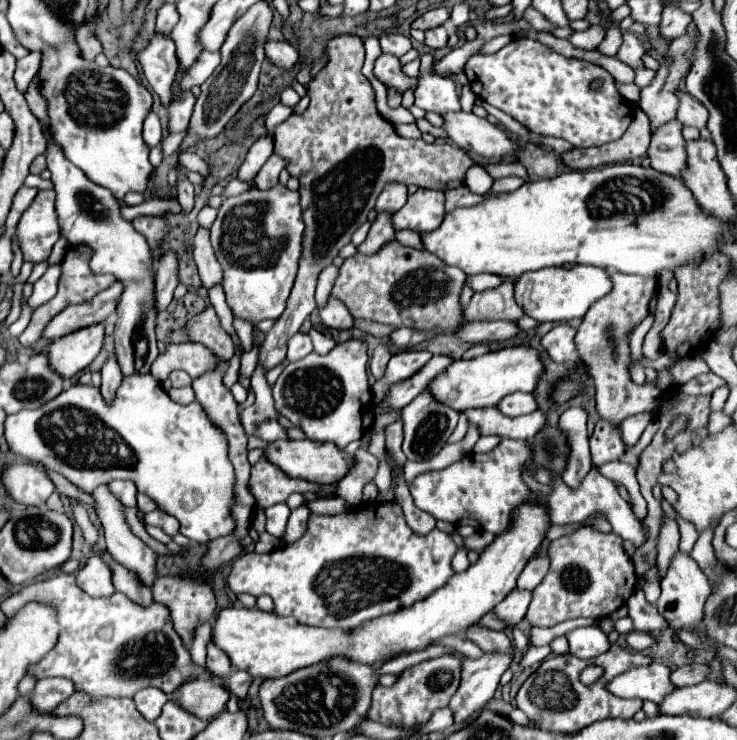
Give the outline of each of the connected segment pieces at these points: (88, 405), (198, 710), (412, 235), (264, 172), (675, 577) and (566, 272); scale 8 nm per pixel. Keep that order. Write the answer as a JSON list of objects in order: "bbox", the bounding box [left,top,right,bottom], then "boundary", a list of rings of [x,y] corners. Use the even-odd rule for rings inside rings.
[{"bbox":[5,374,235,542],"boundary":[[[141,374],[141,376],[125,376],[121,386],[117,388],[115,392],[115,398],[111,402],[105,402],[99,388],[91,386],[91,384],[71,384],[69,388],[65,388],[59,396],[55,396],[53,400],[45,402],[41,408],[35,408],[35,410],[21,410],[17,414],[11,414],[5,422],[5,438],[7,438],[7,444],[9,448],[15,452],[15,454],[21,454],[25,460],[31,460],[31,462],[37,462],[45,468],[51,468],[59,474],[63,474],[67,480],[71,480],[73,484],[77,484],[81,490],[85,492],[93,492],[93,488],[101,486],[101,484],[107,484],[111,480],[133,480],[137,484],[137,490],[147,494],[149,498],[153,498],[161,510],[169,512],[171,516],[175,516],[179,522],[181,522],[181,534],[187,536],[189,540],[195,540],[195,542],[209,542],[213,538],[219,538],[219,536],[229,536],[233,530],[235,530],[235,520],[233,520],[233,514],[231,514],[231,506],[235,502],[235,472],[233,472],[233,464],[229,460],[229,446],[227,446],[227,436],[225,432],[221,432],[207,416],[207,412],[203,410],[203,406],[199,402],[193,402],[193,404],[177,404],[173,400],[169,400],[167,392],[161,388],[161,384],[157,380],[153,380],[151,374]]]},{"bbox":[173,680,231,720],"boundary":[[[189,680],[177,692],[173,692],[173,698],[177,698],[185,710],[199,716],[201,720],[211,720],[227,708],[231,692],[223,682]]]},{"bbox":[395,230,425,250],"boundary":[[[399,230],[395,234],[395,240],[407,248],[415,248],[415,250],[425,250],[423,244],[421,244],[421,236],[413,230]]]},{"bbox":[255,156,285,190],"boundary":[[[271,156],[267,162],[265,162],[265,166],[257,172],[257,176],[255,176],[255,186],[257,188],[263,188],[263,190],[269,190],[269,188],[273,188],[273,186],[277,186],[279,184],[279,172],[285,168],[285,160],[281,160],[279,156]]]},{"bbox":[657,550,711,630],"boundary":[[[677,550],[661,580],[661,596],[657,600],[657,608],[661,616],[665,616],[673,628],[693,630],[703,620],[703,606],[709,594],[711,594],[711,586],[709,586],[707,576],[699,568],[699,564],[689,554]]]},{"bbox":[515,264,613,322],"boundary":[[[579,264],[570,269],[550,267],[535,270],[535,272],[525,272],[515,284],[515,300],[523,308],[523,312],[527,316],[535,318],[537,322],[561,322],[561,320],[571,320],[571,318],[583,318],[585,312],[589,310],[589,306],[593,302],[597,302],[599,298],[607,296],[611,292],[611,288],[613,288],[613,284],[603,268]]]}]

